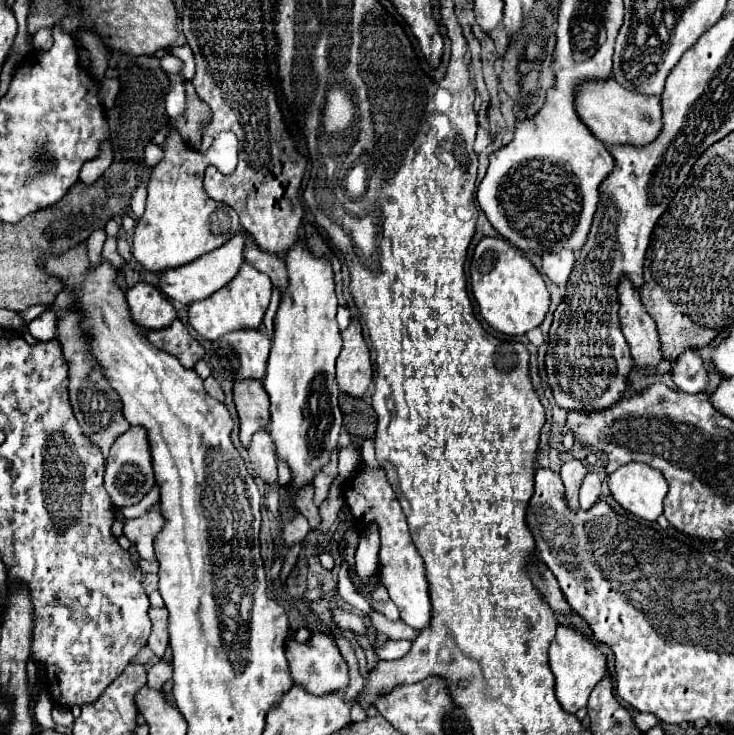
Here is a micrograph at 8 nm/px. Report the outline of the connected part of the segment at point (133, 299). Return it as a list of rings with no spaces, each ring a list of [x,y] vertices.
[[[136,283],[128,289],[126,301],[136,325],[144,329],[162,329],[176,319],[176,309],[162,291],[148,283]]]

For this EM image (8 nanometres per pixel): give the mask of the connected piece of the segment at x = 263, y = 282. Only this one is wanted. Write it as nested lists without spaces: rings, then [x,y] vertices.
[[[244,263],[238,271],[238,275],[220,291],[216,291],[214,295],[210,295],[204,301],[196,301],[190,305],[188,309],[188,321],[190,325],[198,331],[200,337],[204,339],[218,339],[230,331],[238,331],[238,329],[258,329],[264,313],[268,309],[270,303],[270,295],[272,295],[272,283],[270,279],[256,271],[250,263]]]

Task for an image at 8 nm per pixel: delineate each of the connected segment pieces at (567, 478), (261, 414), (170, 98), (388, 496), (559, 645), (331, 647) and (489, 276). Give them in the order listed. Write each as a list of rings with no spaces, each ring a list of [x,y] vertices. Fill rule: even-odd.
[[[572,459],[568,463],[562,465],[560,469],[560,475],[562,475],[562,481],[564,481],[564,487],[566,487],[566,505],[570,507],[570,511],[578,511],[578,493],[580,493],[580,483],[582,483],[582,477],[588,473],[588,467],[584,461],[580,459]]]
[[[236,381],[234,403],[240,417],[240,441],[250,447],[252,435],[270,423],[270,401],[260,381]]]
[[[173,83],[165,97],[165,106],[169,118],[182,117],[186,109],[185,85]]]
[[[378,469],[374,473],[370,473],[370,471],[354,473],[344,483],[344,495],[346,495],[344,499],[356,521],[358,531],[366,529],[368,523],[376,523],[380,527],[382,545],[380,545],[378,573],[380,573],[384,587],[390,593],[390,599],[400,609],[402,621],[414,629],[420,629],[420,631],[426,629],[430,625],[430,617],[432,617],[432,603],[430,603],[430,591],[428,591],[430,583],[426,581],[426,567],[424,567],[422,557],[416,551],[416,545],[412,543],[408,525],[406,525],[406,517],[400,509],[400,503],[394,495],[390,483],[386,481],[386,473],[382,469]]]
[[[558,625],[558,633],[550,645],[550,669],[556,677],[556,699],[564,711],[576,713],[578,709],[586,707],[588,697],[596,683],[606,673],[606,657],[578,631]]]
[[[314,631],[306,643],[298,643],[294,639],[288,641],[286,657],[288,657],[290,677],[294,685],[302,685],[312,695],[336,693],[348,685],[348,665],[336,647],[336,641],[326,633]]]
[[[498,237],[480,239],[470,261],[470,283],[482,319],[498,333],[524,335],[544,321],[550,305],[550,293],[544,277],[524,257],[524,253],[508,245],[508,241]]]

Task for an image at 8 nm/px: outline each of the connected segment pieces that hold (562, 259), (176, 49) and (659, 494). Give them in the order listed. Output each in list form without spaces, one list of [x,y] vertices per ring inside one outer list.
[[[562,249],[558,253],[546,253],[542,259],[542,271],[558,287],[564,287],[568,283],[572,267],[574,267],[574,253],[566,251],[566,249]]]
[[[174,45],[172,47],[172,53],[184,61],[182,75],[186,79],[192,79],[194,77],[194,55],[192,55],[192,49],[188,45]]]
[[[628,463],[608,477],[610,495],[632,515],[656,521],[662,515],[662,501],[668,485],[662,473],[642,463]]]

